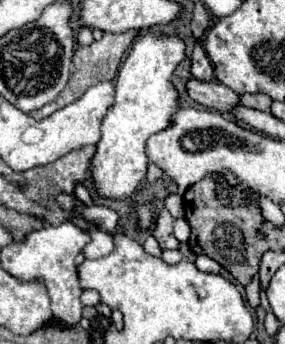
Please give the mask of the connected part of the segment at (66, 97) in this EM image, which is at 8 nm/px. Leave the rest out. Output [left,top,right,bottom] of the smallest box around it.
[30,30,136,120]

